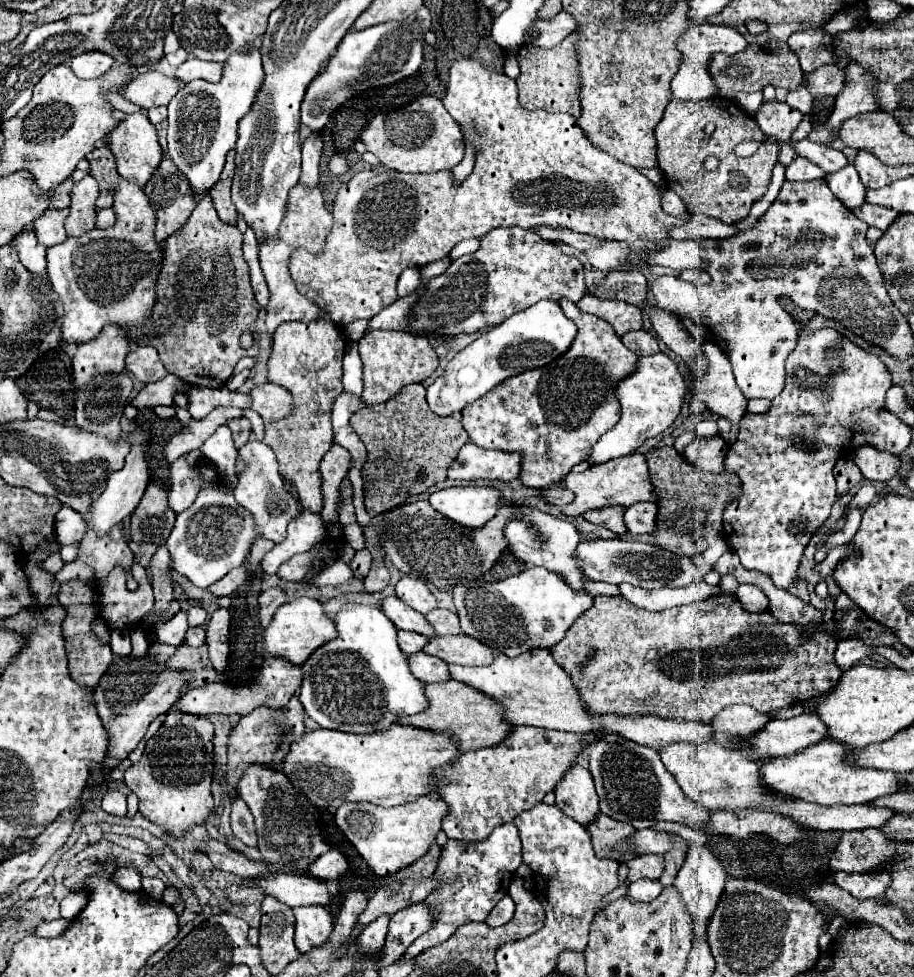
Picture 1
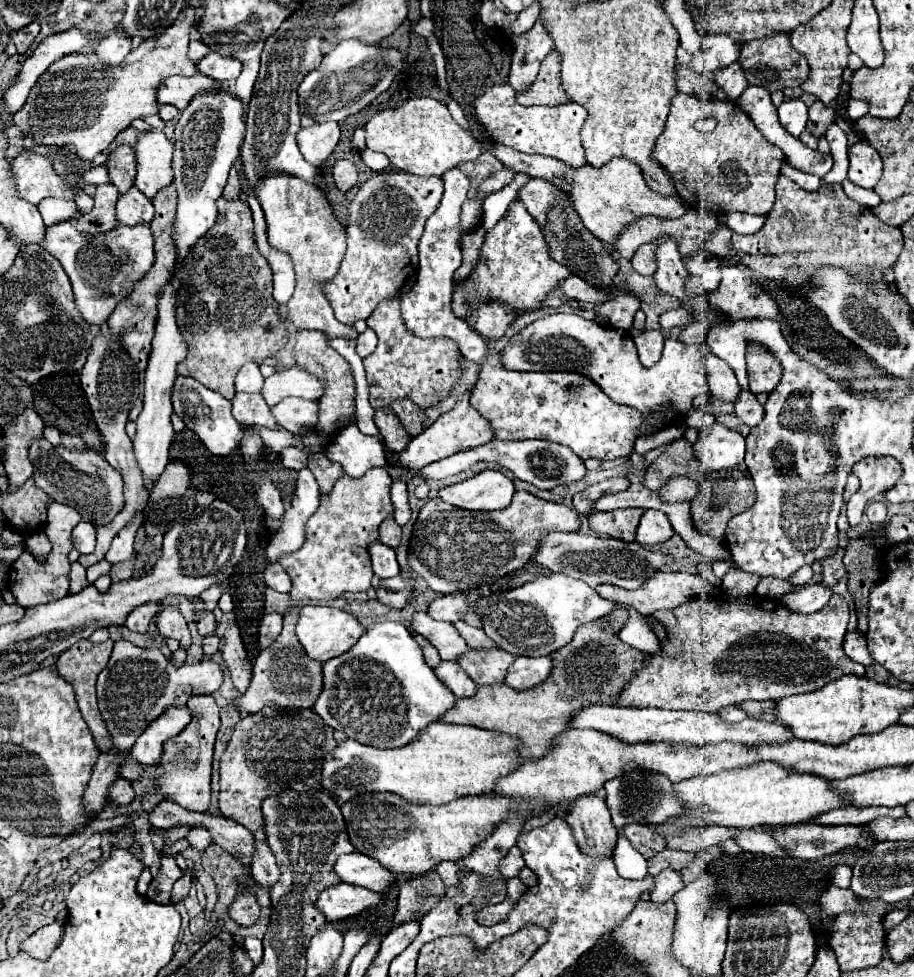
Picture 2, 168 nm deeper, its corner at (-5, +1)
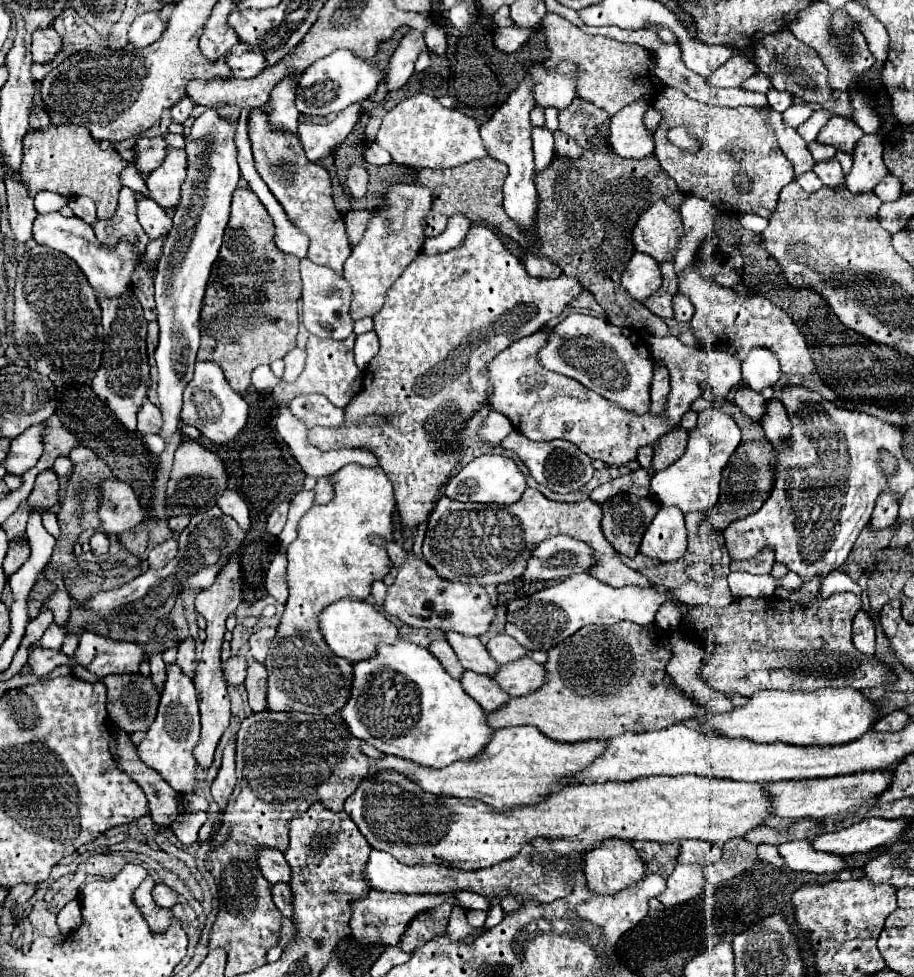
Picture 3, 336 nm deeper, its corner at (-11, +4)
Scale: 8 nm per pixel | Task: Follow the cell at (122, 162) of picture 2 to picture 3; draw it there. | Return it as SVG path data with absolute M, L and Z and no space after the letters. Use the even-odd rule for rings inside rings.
M140 137L138 139L138 143L134 147L134 153L136 153L134 167L138 169L142 179L146 179L150 171L154 171L158 165L162 165L166 149L168 149L168 145L162 137L154 137L154 139Z

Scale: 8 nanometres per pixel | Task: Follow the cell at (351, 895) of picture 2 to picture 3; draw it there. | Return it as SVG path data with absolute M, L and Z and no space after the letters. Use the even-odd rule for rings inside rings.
M370 891L368 895L354 899L352 905L352 919L350 919L350 927L352 927L352 935L366 945L374 945L374 943L384 943L384 945L398 945L400 937L406 929L406 925L420 913L420 911L428 911L432 907L438 907L442 901L450 901L452 905L456 905L456 899L446 897L446 895L404 895L404 893L384 893L384 891Z

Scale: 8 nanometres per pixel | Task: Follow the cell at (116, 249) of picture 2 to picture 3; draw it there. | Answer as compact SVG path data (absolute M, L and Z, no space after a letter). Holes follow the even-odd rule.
M60 213L38 215L34 221L34 239L38 245L48 245L56 251L68 255L86 275L90 287L94 289L98 299L112 299L118 295L126 295L130 291L130 277L134 273L134 245L130 241L118 241L118 245L104 251L104 245L96 241L96 235L88 223L78 217L64 217Z

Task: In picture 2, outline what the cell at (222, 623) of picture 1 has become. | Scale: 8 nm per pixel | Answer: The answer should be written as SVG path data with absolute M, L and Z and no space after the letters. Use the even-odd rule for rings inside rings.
M236 626L228 628L226 636L224 636L224 646L222 646L222 656L226 660L226 666L230 670L232 682L238 688L238 692L246 692L252 680L252 664L246 656L240 632Z

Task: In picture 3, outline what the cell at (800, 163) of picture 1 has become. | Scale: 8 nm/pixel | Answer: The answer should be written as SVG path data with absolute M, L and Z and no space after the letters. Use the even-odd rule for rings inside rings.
M802 173L802 177L796 177L796 181L798 181L798 185L804 189L804 191L808 191L808 193L812 193L812 191L818 191L820 187L822 187L822 181L816 177L816 173Z

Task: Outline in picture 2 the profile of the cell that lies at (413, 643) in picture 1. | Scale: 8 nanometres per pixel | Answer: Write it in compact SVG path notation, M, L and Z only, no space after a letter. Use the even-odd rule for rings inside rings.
M414 634L414 638L416 638L416 642L420 644L420 648L422 648L422 652L424 652L424 658L426 658L428 666L430 666L430 668L436 668L436 666L440 664L440 656L438 656L436 648L434 648L424 636L420 636L420 634Z

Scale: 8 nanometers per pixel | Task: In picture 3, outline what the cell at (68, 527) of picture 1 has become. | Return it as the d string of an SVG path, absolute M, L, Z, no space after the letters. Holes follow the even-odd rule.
M96 531L96 533L90 537L90 547L92 547L92 553L94 553L94 555L104 555L104 553L108 551L108 547L110 547L110 541L108 541L106 533Z

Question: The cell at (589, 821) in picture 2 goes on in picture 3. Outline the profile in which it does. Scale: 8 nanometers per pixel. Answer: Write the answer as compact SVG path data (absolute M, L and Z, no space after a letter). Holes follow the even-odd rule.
M610 839L584 853L588 887L598 893L612 893L644 877L644 863L630 841Z

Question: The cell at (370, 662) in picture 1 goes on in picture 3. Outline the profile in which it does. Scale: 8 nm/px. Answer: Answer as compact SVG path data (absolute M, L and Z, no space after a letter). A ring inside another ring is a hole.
M406 639L396 641L394 645L378 645L378 655L352 663L354 679L346 705L340 709L340 717L346 721L350 733L386 755L406 757L426 767L446 767L458 759L470 759L478 755L484 745L490 741L494 729L486 725L486 711L462 689L460 681L450 677L442 669L440 661L420 645L414 645Z

